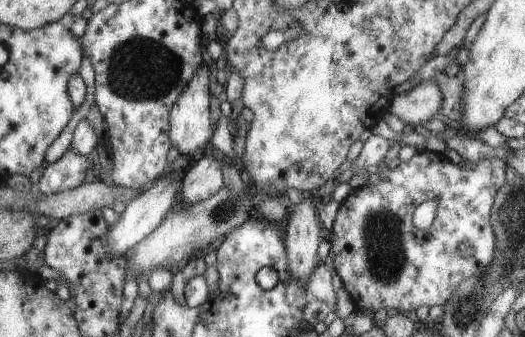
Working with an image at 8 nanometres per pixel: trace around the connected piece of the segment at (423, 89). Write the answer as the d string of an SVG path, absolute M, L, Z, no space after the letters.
M432 79L420 80L406 94L396 95L387 109L388 115L398 117L408 130L437 115L443 95Z

